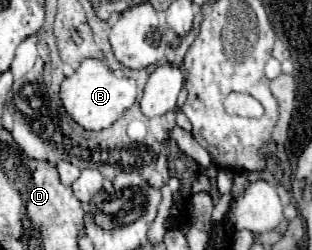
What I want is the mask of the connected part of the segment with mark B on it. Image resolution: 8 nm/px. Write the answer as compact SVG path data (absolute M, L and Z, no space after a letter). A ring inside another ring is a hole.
M87 58L79 68L61 82L59 90L65 112L85 130L109 128L127 108L135 104L137 86L131 78L117 78L101 60Z

